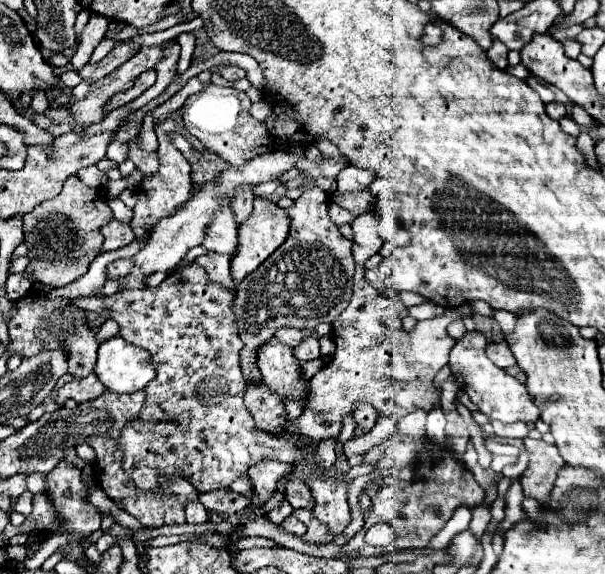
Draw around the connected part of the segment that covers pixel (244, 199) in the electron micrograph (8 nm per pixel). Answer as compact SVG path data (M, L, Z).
M241 186L237 190L237 198L233 202L233 212L235 212L235 218L237 222L241 224L245 218L249 218L251 210L253 210L253 200L255 200L255 194L253 194L253 186Z

